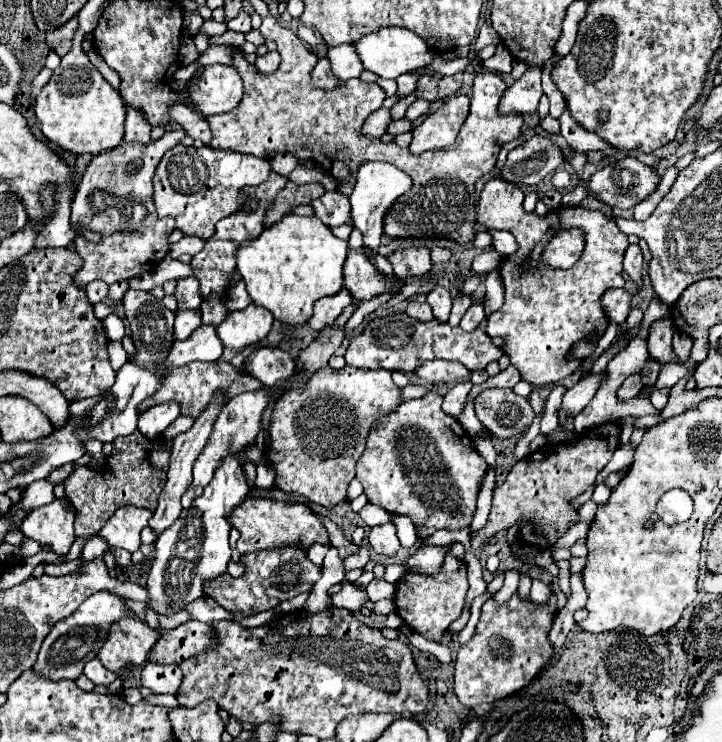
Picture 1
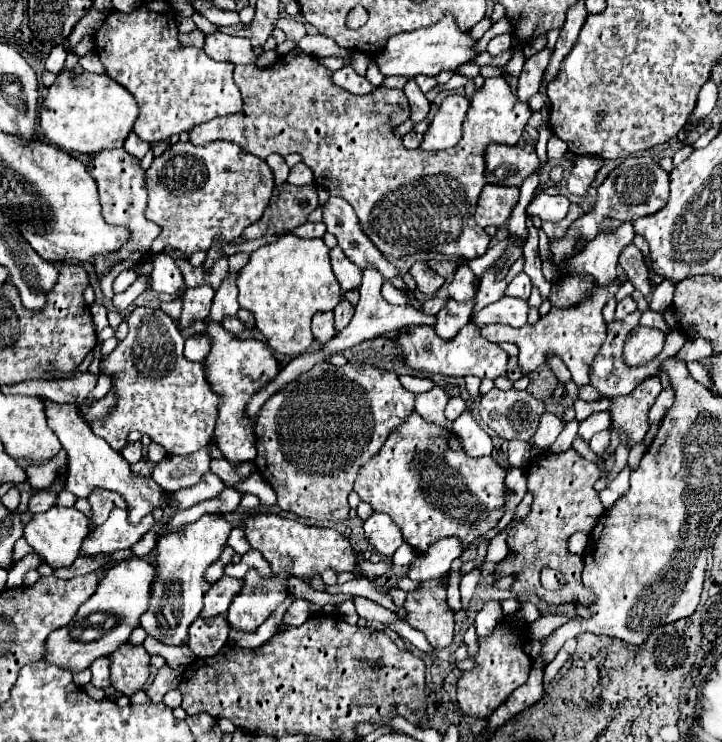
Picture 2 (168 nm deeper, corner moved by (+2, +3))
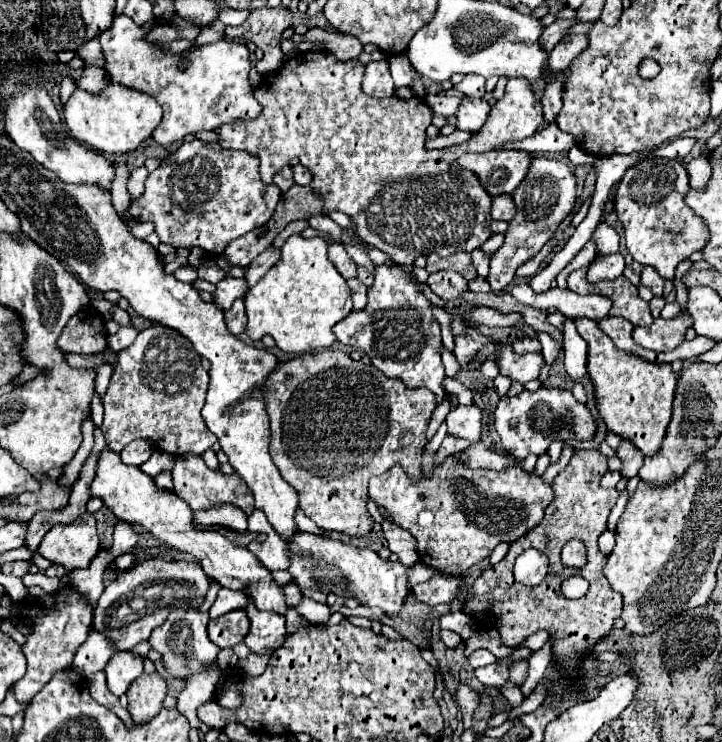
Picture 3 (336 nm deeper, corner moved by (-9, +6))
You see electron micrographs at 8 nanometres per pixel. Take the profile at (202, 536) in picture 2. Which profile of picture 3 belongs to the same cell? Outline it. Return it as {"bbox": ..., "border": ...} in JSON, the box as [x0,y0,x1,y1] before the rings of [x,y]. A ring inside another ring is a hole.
{"bbox":[149,606,219,680],"border":[[[179,606],[169,612],[163,626],[157,626],[151,632],[149,644],[163,654],[163,662],[169,668],[171,676],[185,680],[191,672],[203,668],[205,664],[217,658],[219,648],[207,638],[207,622],[209,622],[207,612],[201,612],[199,608],[191,608],[191,606]]]}

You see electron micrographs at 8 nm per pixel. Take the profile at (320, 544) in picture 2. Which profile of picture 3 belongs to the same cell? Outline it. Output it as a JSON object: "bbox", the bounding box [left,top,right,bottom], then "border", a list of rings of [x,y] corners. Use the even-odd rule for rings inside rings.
{"bbox":[287,532,409,616],"border":[[[295,532],[291,540],[287,540],[287,556],[289,568],[287,572],[295,578],[301,590],[319,590],[319,592],[335,592],[337,596],[353,596],[361,600],[365,606],[379,606],[387,616],[397,616],[401,612],[403,600],[409,592],[407,570],[399,564],[399,576],[395,564],[379,558],[377,552],[369,548],[357,548],[345,544],[341,540],[333,540],[329,536],[311,534],[311,532]]]}

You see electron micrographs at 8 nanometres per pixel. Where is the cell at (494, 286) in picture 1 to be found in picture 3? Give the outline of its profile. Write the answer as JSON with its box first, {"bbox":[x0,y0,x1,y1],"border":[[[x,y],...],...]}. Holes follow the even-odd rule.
{"bbox":[475,342,543,382],"border":[[[489,342],[485,344],[475,360],[497,360],[497,366],[503,376],[517,380],[517,382],[529,382],[539,376],[543,362],[541,354],[515,354],[511,344],[501,344],[501,342]]]}

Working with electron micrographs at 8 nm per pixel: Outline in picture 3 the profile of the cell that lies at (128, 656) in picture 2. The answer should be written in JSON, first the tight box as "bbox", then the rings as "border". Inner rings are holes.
{"bbox":[127,672,167,722],"border":[[[143,672],[137,680],[131,682],[131,688],[127,690],[131,718],[135,722],[147,722],[147,718],[153,718],[161,710],[165,694],[167,684],[159,672]]]}

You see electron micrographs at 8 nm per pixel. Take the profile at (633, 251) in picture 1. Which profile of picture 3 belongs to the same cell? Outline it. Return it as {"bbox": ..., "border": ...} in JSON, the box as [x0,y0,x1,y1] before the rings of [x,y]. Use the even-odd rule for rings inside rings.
{"bbox":[641,266,663,296],"border":[[[643,266],[643,270],[641,270],[641,284],[651,288],[651,292],[655,296],[663,296],[663,278],[651,266]]]}

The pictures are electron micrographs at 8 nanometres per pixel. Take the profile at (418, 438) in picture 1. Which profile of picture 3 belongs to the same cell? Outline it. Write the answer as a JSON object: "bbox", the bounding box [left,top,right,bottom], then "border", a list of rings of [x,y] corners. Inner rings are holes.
{"bbox":[369,454,553,576],"border":[[[449,454],[441,464],[433,464],[431,476],[425,476],[425,472],[421,472],[417,482],[413,482],[407,476],[401,464],[391,466],[385,474],[369,480],[369,498],[379,508],[385,508],[397,526],[413,534],[423,564],[429,564],[441,570],[443,574],[457,576],[457,574],[465,574],[473,564],[487,558],[501,540],[515,542],[531,528],[535,528],[541,522],[545,508],[553,498],[553,490],[551,486],[543,484],[539,476],[531,476],[517,466],[505,468],[501,472],[483,470],[483,468],[473,470],[467,468],[467,464],[461,458],[457,458],[457,454]]]}

